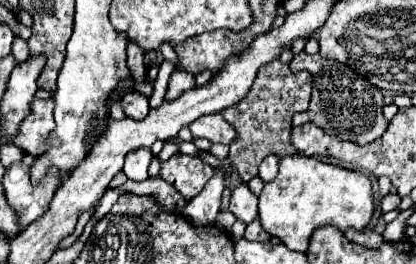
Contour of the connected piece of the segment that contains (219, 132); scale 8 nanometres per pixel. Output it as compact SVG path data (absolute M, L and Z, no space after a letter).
M212 113L212 115L202 115L200 119L192 121L188 125L188 129L192 131L194 137L206 137L212 143L230 143L234 139L234 129L224 121L224 117L220 113Z

